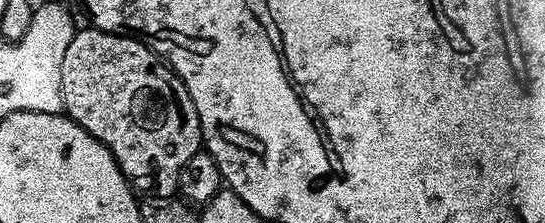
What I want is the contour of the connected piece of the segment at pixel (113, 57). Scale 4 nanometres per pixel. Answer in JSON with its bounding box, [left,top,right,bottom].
[60,28,203,198]

